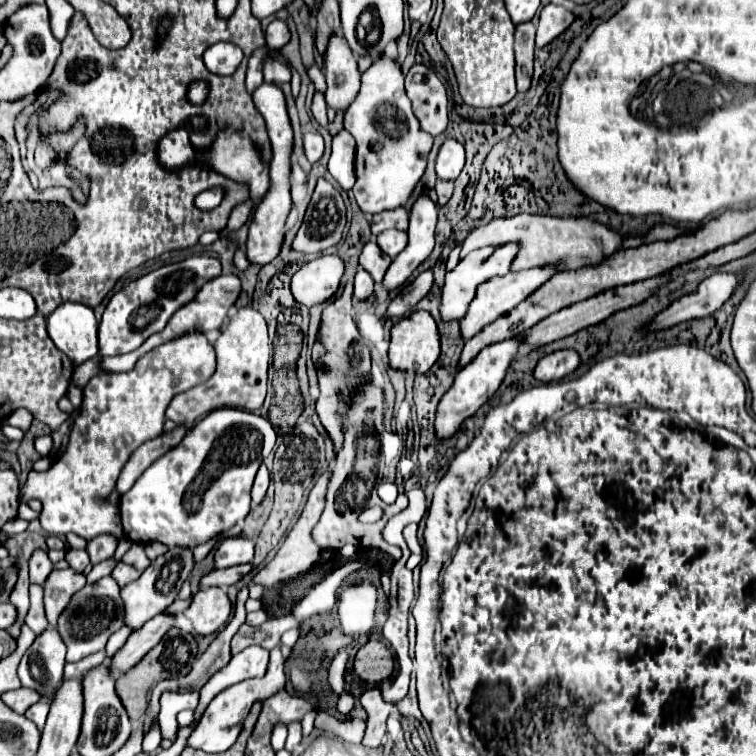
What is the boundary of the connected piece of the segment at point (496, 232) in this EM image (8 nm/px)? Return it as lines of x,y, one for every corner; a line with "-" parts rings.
517,213
511,217
497,217
487,225
473,229
463,241
461,255
467,255
473,249
487,247
489,243
509,243
509,239
521,239
525,247
521,247
521,255
517,255
517,263
513,263
513,271
535,267
537,263
565,263
561,271
577,269
583,265
599,263
619,251
621,235
603,223
593,223
589,217
555,217
555,215
539,215
539,213

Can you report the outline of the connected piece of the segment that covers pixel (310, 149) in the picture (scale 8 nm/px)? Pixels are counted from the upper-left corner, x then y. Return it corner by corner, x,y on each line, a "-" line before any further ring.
317,131
303,133
303,149
305,149
305,157
309,159
309,163
319,161
323,155
323,137

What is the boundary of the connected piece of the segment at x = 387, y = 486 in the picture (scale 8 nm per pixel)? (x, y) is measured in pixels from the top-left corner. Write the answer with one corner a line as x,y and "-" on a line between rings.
381,483
379,485
379,497
385,503
393,503
397,499
397,486
394,483

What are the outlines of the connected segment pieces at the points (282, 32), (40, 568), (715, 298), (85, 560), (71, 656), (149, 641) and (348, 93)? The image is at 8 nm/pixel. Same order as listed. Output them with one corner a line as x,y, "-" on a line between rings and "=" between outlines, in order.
271,21
267,27
267,45
271,49
281,49
289,41
289,29
283,21
=
35,549
29,557
29,579
31,583
45,583
49,573
53,571
53,565
47,557
47,551
=
727,273
711,275
699,285
695,293
675,299
665,311
661,311
653,319
649,329
665,329
681,321
703,319
713,315
733,295
737,283
739,283
737,275
727,275
=
69,549
65,559
67,559
67,563
71,565
73,571
81,571
81,573
83,573
85,567
91,563
91,561
89,561
89,553
87,553
85,549
=
103,577
93,585
85,585
77,595
73,595
67,611
59,619
59,633
67,645
67,661
79,661
89,653
97,653
105,649
107,639
123,627
125,607
119,595
119,585
113,577
=
155,615
141,629
133,631
127,643
111,657
111,671
119,675
135,667
143,659
143,655
161,641
161,637
169,631
171,625
173,625
171,615
=
339,35
337,39
333,39
333,43
329,43
323,71
327,79
327,109
333,109
335,113
345,113
359,93
361,73
357,69
355,55
349,51
349,45

